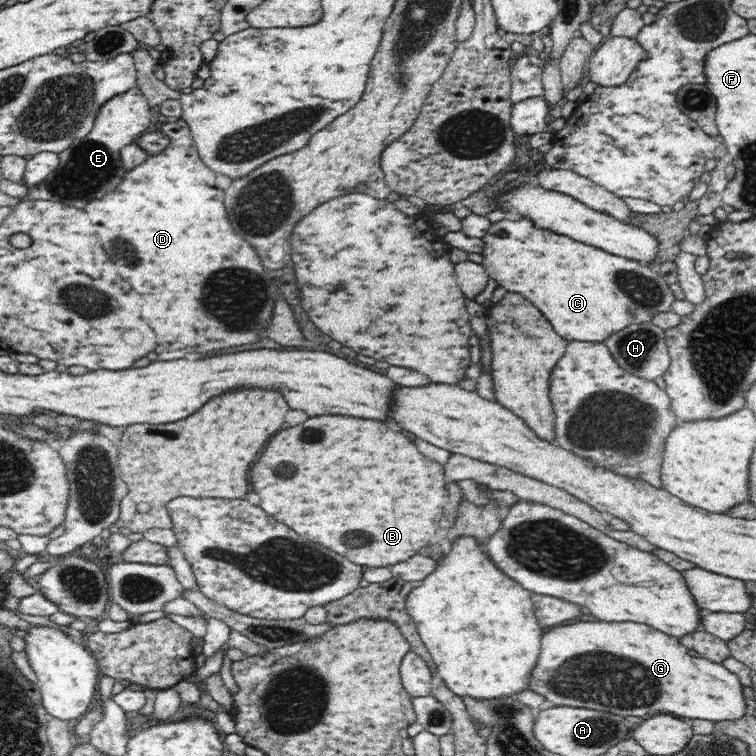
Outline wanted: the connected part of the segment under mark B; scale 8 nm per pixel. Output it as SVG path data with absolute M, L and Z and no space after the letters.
M352 416L308 418L304 424L298 424L298 426L288 428L288 430L278 431L270 440L270 444L266 444L266 448L257 456L256 462L250 469L250 482L252 482L254 492L260 497L259 506L270 516L276 518L277 521L284 522L286 526L290 526L300 536L304 536L304 538L308 538L312 542L318 542L318 544L322 544L326 548L332 548L334 552L345 556L349 562L358 564L360 567L366 566L369 569L390 568L396 564L406 562L424 546L430 548L430 540L432 540L434 532L438 528L444 504L448 500L448 491L445 486L447 481L445 480L442 464L422 456L412 440L408 440L400 432L390 430L390 426L386 422L360 420L360 418L352 418Z

